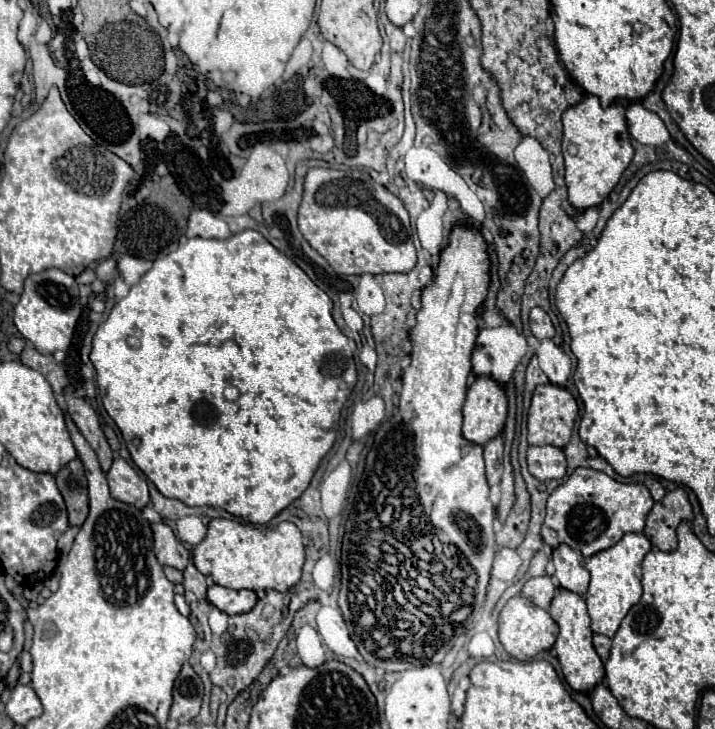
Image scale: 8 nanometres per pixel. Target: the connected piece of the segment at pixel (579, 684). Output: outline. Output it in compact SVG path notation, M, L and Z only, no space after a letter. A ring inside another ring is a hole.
M558 589L548 613L552 615L552 619L558 623L560 633L558 639L554 643L562 673L566 683L580 693L592 693L596 685L600 685L604 681L604 665L598 657L598 653L592 647L592 629L590 629L590 617L586 611L586 603L582 599L582 595L576 595L572 591L566 589Z

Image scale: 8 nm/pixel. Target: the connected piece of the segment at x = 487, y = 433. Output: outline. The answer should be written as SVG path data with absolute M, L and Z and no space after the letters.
M474 377L464 403L464 427L462 435L478 445L488 443L500 435L508 411L508 399L504 387L488 377Z

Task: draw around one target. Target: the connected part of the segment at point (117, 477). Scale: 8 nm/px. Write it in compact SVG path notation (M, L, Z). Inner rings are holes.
M122 457L114 459L106 477L114 499L134 505L138 509L142 509L150 501L146 479L138 471L134 471Z

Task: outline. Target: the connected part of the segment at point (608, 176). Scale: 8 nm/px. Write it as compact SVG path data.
M584 97L578 105L570 107L562 115L564 123L564 139L562 139L562 155L566 161L566 187L568 201L574 209L588 209L600 205L612 189L618 185L622 173L632 161L634 147L630 143L630 133L626 129L624 103L614 103L612 107L602 109L598 97Z

